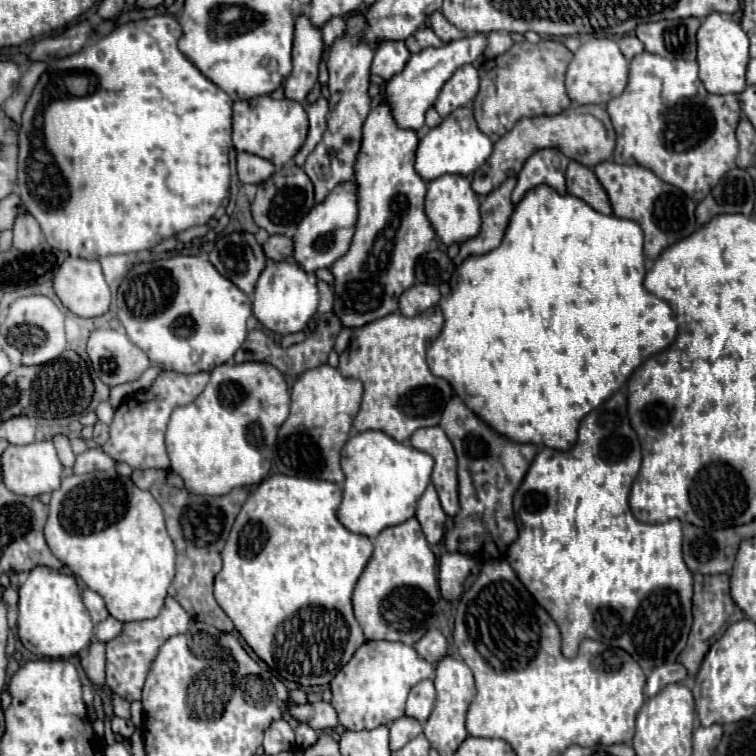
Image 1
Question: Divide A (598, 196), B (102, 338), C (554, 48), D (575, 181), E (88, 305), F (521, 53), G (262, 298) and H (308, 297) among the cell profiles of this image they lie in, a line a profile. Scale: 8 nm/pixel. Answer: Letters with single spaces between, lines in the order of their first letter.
A D
B
C F
E
G H

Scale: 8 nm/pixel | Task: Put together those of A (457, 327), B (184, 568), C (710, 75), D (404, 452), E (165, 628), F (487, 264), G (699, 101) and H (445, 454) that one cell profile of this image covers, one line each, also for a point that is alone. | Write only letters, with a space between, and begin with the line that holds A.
A F
B
C
D
E
G
H

